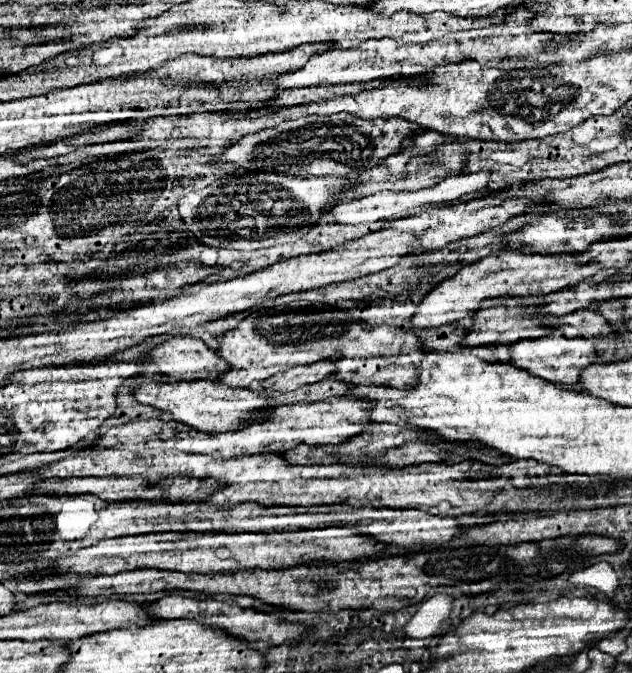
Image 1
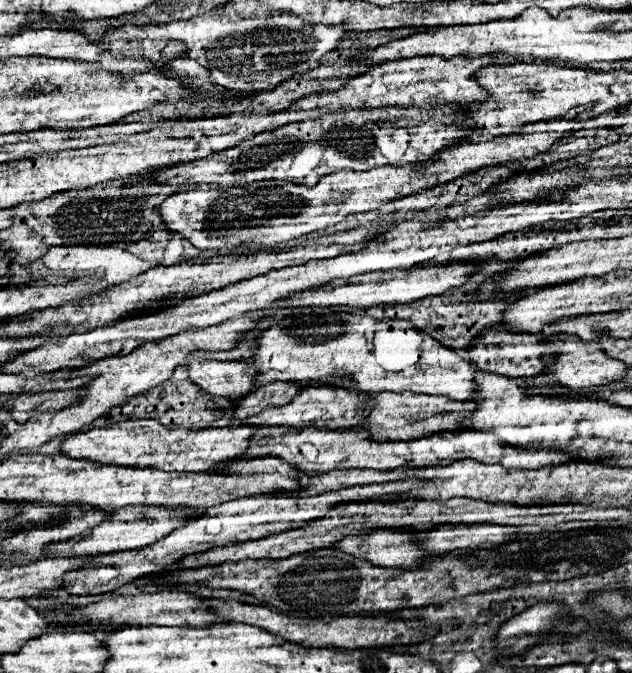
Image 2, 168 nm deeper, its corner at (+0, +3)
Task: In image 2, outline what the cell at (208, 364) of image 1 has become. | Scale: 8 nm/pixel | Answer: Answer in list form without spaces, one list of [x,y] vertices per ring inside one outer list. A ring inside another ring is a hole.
[[[190,361],[188,377],[196,383],[204,393],[240,399],[246,397],[254,385],[252,379],[256,375],[256,367],[248,361]]]

